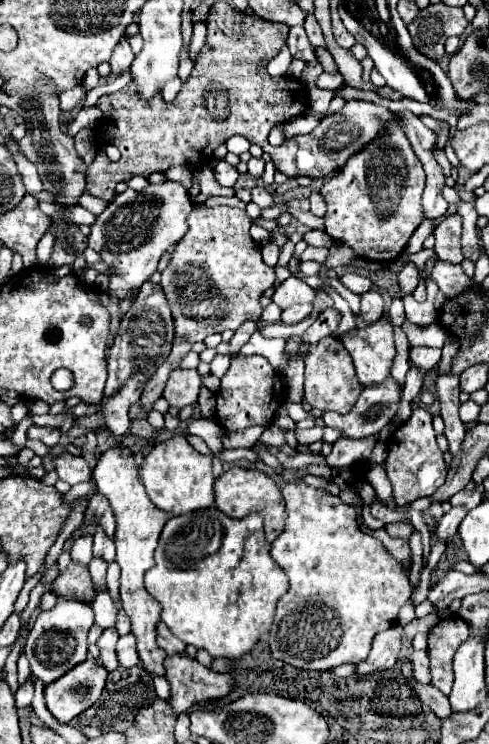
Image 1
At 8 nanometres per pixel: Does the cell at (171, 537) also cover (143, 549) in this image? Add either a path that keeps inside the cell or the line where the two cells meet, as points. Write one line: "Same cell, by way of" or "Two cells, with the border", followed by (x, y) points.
Two cells, with the border (146, 589), (143, 577), (155, 564), (154, 552), (157, 549), (159, 535), (162, 533), (169, 517)

